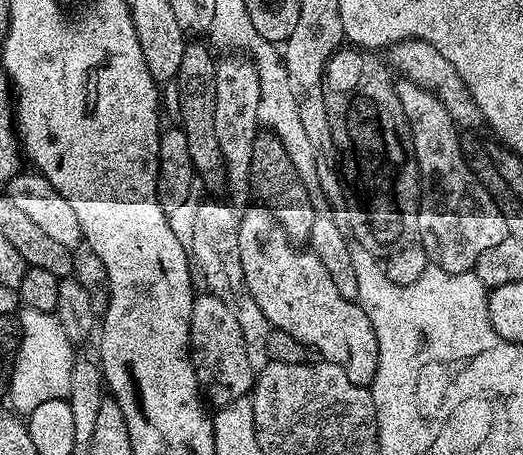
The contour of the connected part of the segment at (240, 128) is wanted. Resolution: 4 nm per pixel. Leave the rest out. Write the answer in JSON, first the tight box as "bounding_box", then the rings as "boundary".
{"bounding_box":[214,53,260,208],"boundary":[[[232,53],[229,59],[221,58],[216,64],[216,104],[214,105],[214,133],[218,133],[218,149],[222,149],[224,172],[228,178],[227,194],[237,208],[249,206],[252,187],[252,158],[254,141],[260,127],[258,101],[260,78],[256,64],[239,54]]]}

